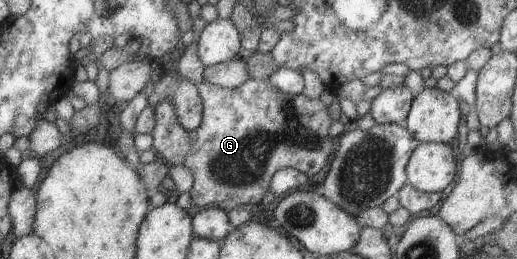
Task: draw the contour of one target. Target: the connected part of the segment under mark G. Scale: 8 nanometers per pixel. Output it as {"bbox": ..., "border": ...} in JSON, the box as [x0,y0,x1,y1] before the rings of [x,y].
{"bbox":[149,17,337,212],"border":[[[201,17],[193,20],[191,29],[194,31],[194,40],[184,48],[178,60],[176,70],[179,75],[195,84],[201,98],[201,121],[191,131],[184,130],[177,121],[174,107],[168,100],[159,102],[155,110],[155,123],[149,135],[153,140],[153,149],[158,152],[166,164],[181,164],[193,176],[192,204],[204,207],[218,207],[228,212],[234,208],[248,207],[258,204],[264,194],[269,191],[270,178],[277,170],[292,167],[311,177],[328,162],[337,149],[336,139],[328,135],[328,128],[332,119],[328,107],[320,99],[310,99],[300,93],[291,95],[276,88],[268,79],[246,79],[236,88],[229,89],[210,84],[203,79],[203,67],[197,55],[197,38],[206,22]]]}

